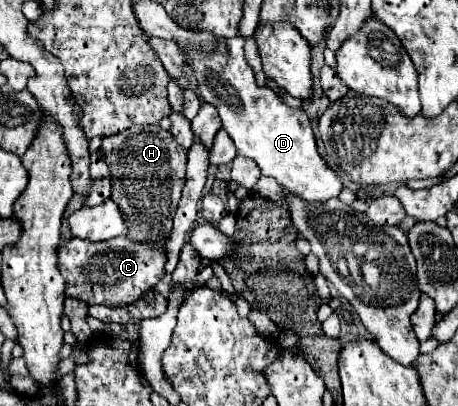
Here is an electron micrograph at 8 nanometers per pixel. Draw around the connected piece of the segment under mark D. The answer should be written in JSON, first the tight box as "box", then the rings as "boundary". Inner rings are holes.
{"box":[181,37,343,203],"boundary":[[[243,37],[227,39],[229,55],[199,55],[189,47],[181,47],[193,65],[203,101],[217,107],[223,129],[233,139],[237,153],[253,159],[259,165],[261,175],[273,177],[283,189],[307,203],[325,203],[327,199],[337,197],[343,189],[341,177],[321,159],[307,113],[281,103],[271,87],[257,85],[253,69],[243,55],[243,43]]]}

